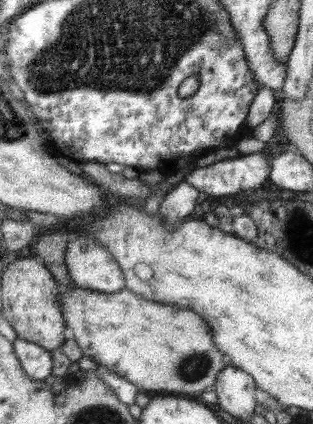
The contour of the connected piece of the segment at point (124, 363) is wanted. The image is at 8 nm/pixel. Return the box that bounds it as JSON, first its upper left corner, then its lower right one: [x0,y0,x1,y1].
[58,284,227,396]

